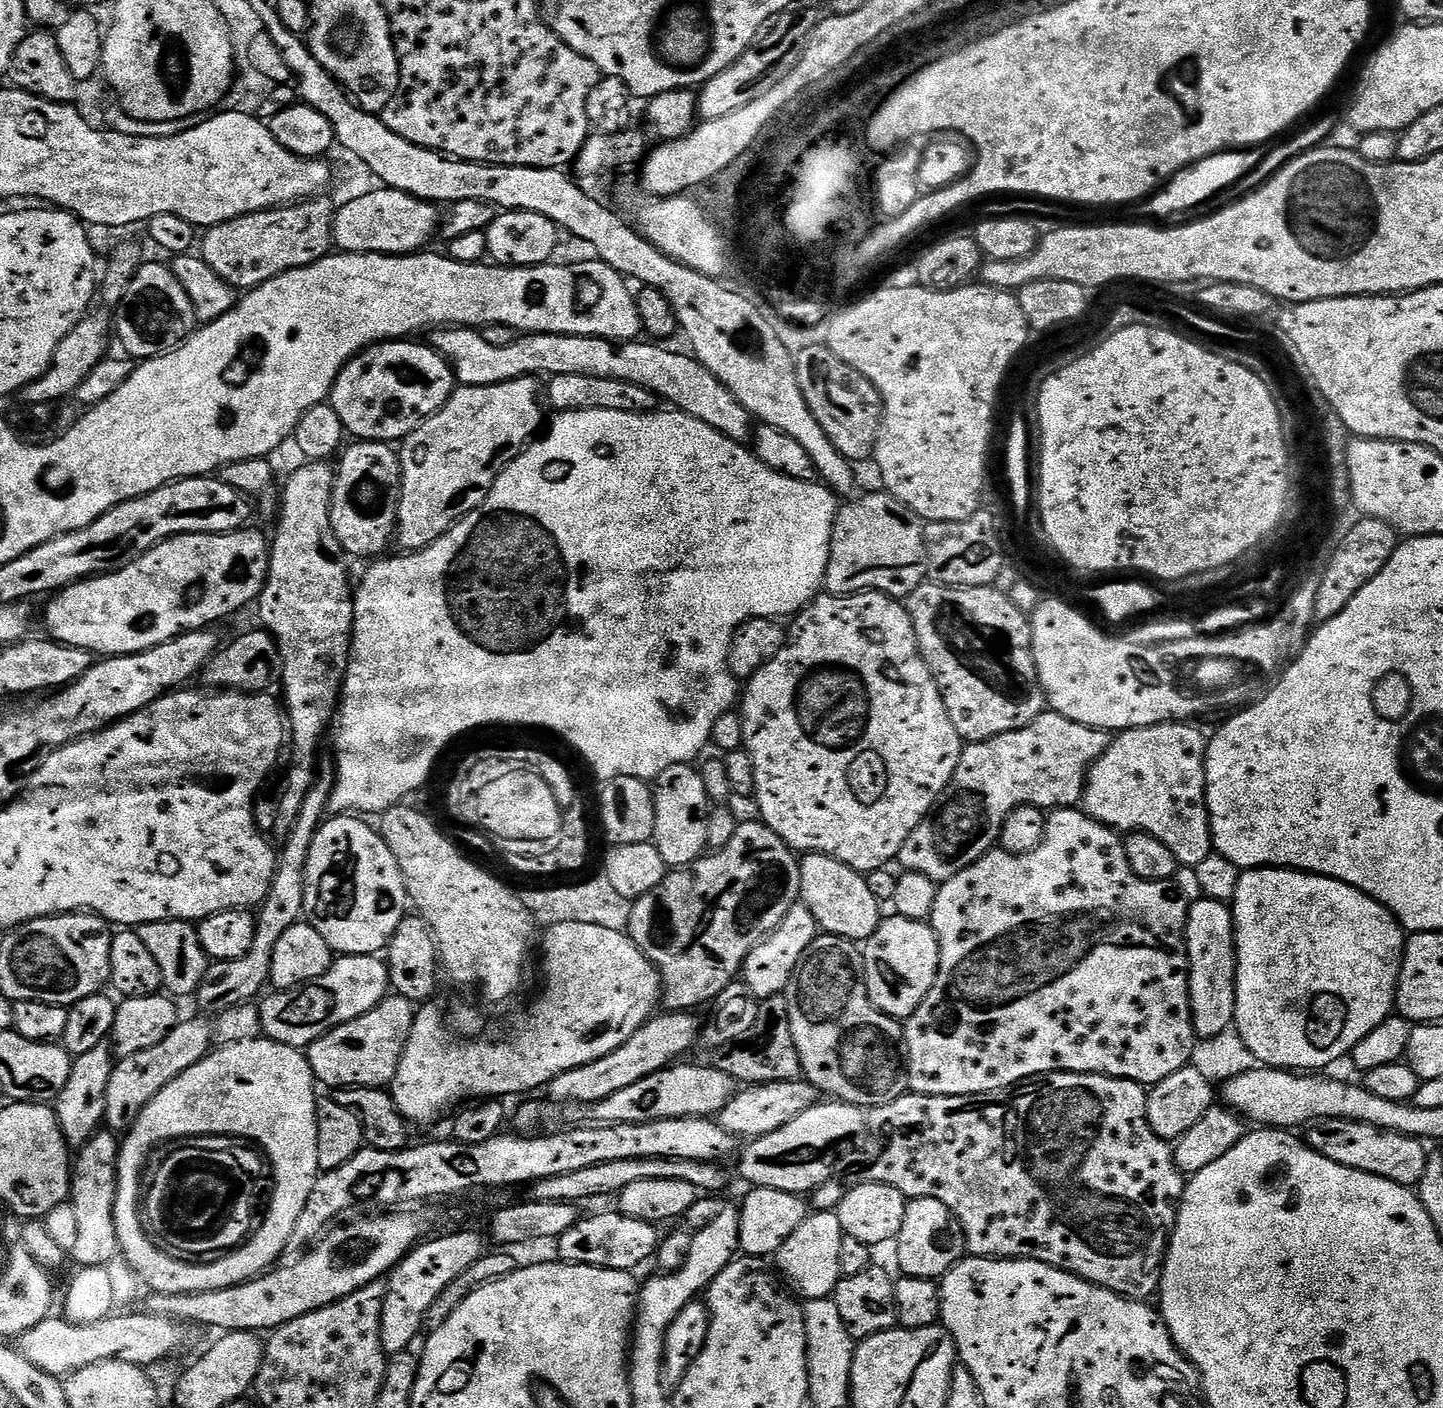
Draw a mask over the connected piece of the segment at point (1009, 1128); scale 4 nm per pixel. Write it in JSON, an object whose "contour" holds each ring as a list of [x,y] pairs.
{"contour":[[[1044,1072],[1041,1076],[1033,1076],[1030,1080],[1025,1080],[1011,1088],[1000,1088],[997,1092],[987,1092],[986,1094],[970,1094],[969,1096],[917,1096],[915,1094],[905,1094],[899,1096],[894,1102],[881,1104],[878,1108],[871,1109],[870,1128],[873,1133],[884,1132],[884,1141],[880,1144],[880,1157],[865,1170],[863,1179],[869,1184],[889,1184],[904,1195],[908,1200],[918,1198],[934,1198],[942,1202],[956,1215],[960,1221],[960,1228],[964,1232],[966,1248],[972,1256],[982,1256],[985,1258],[995,1258],[998,1260],[1037,1260],[1043,1264],[1049,1264],[1055,1268],[1060,1268],[1063,1272],[1069,1272],[1075,1276],[1081,1276],[1091,1284],[1097,1284],[1103,1288],[1109,1288],[1112,1292],[1117,1292],[1120,1296],[1126,1296],[1130,1300],[1147,1301],[1157,1295],[1161,1268],[1164,1258],[1168,1254],[1168,1242],[1172,1238],[1172,1231],[1176,1229],[1176,1214],[1180,1211],[1180,1199],[1184,1197],[1184,1185],[1186,1183],[1185,1173],[1180,1171],[1176,1164],[1176,1154],[1173,1145],[1169,1141],[1158,1138],[1148,1121],[1146,1114],[1146,1102],[1148,1092],[1145,1085],[1133,1080],[1119,1080],[1117,1076],[1100,1076],[1097,1072]]]}

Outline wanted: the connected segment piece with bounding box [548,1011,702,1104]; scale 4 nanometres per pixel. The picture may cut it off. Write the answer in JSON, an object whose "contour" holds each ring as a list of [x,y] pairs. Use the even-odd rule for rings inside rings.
{"contour":[[[662,1012],[648,1020],[638,1033],[606,1058],[590,1063],[585,1067],[578,1067],[574,1071],[552,1080],[548,1085],[549,1096],[555,1103],[589,1104],[596,1103],[618,1093],[626,1086],[632,1086],[642,1078],[675,1063],[684,1052],[688,1051],[699,1039],[702,1022],[692,1012]]]}

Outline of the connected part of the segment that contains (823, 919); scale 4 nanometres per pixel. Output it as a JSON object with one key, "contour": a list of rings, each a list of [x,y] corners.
{"contour":[[[820,852],[805,855],[800,860],[800,900],[814,914],[817,929],[853,942],[869,940],[882,919],[881,901],[870,894],[867,879],[833,856],[824,856]]]}

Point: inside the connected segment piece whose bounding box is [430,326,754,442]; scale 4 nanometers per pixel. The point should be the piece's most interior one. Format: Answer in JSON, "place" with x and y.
{"place":[679,376]}

